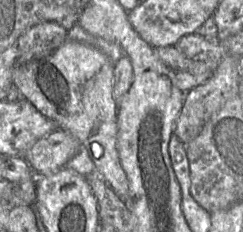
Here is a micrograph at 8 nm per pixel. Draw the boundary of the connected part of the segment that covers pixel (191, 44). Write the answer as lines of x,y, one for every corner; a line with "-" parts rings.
200,31
183,36
175,46
187,57
205,62
213,72
225,55
221,43
210,43

